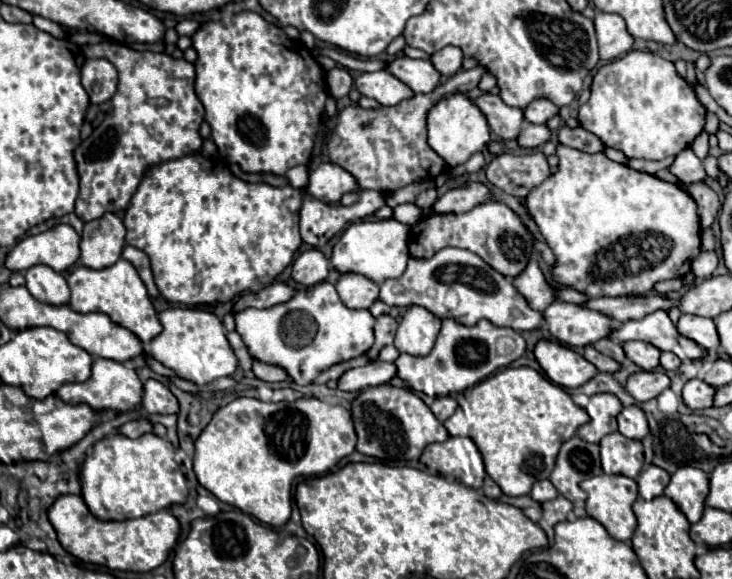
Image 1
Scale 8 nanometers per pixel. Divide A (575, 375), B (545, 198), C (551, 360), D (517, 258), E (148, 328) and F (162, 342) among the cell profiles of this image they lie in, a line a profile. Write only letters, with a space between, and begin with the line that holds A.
A C
B
D
E
F

